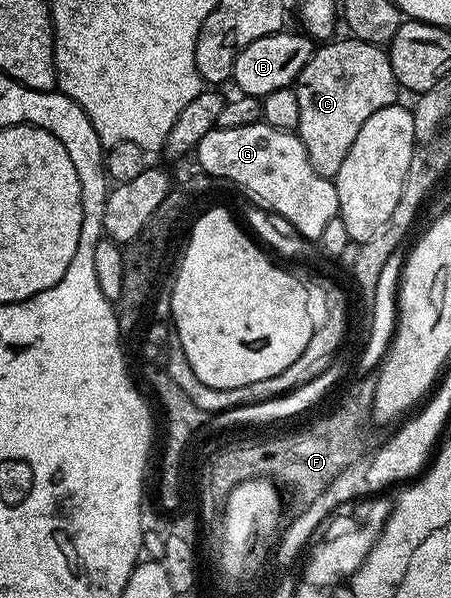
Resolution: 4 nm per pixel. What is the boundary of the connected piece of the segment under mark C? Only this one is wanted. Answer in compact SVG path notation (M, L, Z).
M352 38L322 43L298 74L295 91L299 98L299 126L295 131L307 150L307 158L311 158L311 166L315 166L320 176L330 178L336 177L339 166L343 166L343 158L347 158L351 142L355 142L359 130L363 130L363 122L367 122L375 110L383 110L399 100L399 85L395 70L391 70L388 51L380 44L368 44Z

